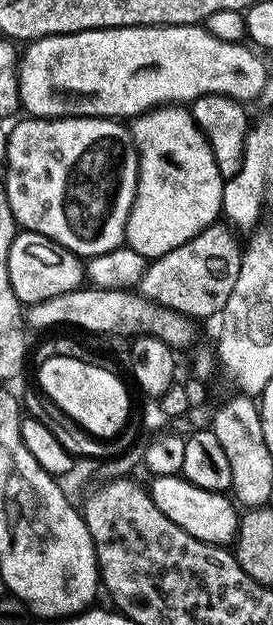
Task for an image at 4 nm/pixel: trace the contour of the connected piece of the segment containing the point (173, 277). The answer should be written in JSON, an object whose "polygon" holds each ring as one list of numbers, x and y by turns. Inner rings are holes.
{"polygon":[[215,222,196,234,196,238,184,242,184,246,176,246,176,250,168,250,168,254,149,261,137,291,165,308,191,318,217,317,236,285,242,260,243,245,229,230,225,223]]}

